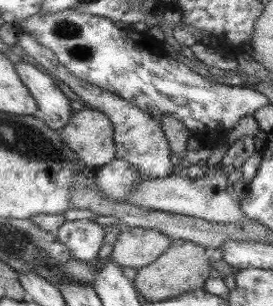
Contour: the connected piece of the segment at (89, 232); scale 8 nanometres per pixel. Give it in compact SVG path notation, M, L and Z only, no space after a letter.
M91 220L64 221L54 235L69 249L72 258L80 262L93 263L97 251L104 244L104 226Z

